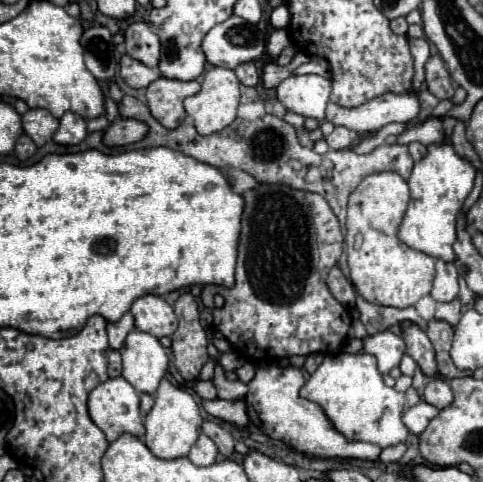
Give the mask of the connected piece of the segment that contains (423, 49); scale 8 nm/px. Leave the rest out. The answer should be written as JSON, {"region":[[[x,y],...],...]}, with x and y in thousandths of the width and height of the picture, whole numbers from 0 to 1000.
{"region":[[[849,81],[849,106],[857,114],[857,168],[853,185],[870,185],[878,168],[878,135],[894,118],[890,89],[882,81]]]}

